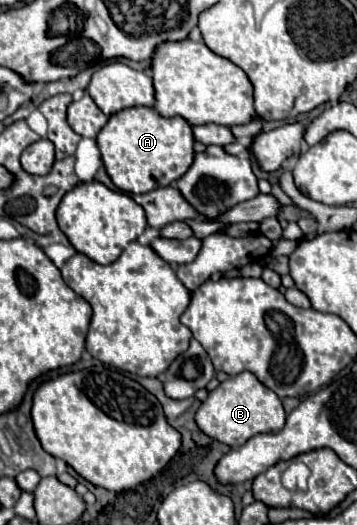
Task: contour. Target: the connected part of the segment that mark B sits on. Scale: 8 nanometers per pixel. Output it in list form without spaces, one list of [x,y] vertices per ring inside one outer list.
[[[241,372],[227,378],[215,390],[209,392],[207,400],[195,412],[195,422],[203,434],[227,444],[231,448],[245,444],[251,436],[261,432],[279,432],[285,426],[285,410],[279,396],[263,386],[251,372]]]

